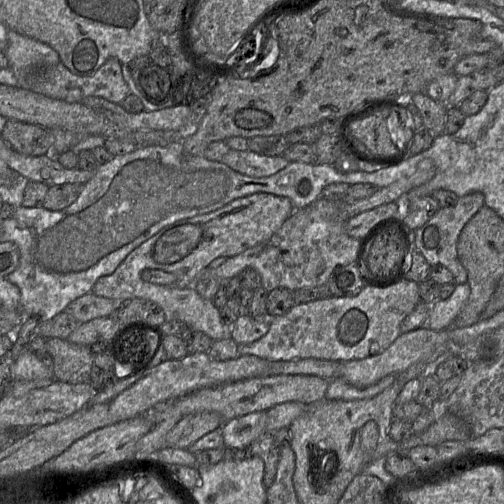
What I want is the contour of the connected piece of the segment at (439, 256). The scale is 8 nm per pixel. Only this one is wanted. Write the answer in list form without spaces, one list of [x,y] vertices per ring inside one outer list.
[[[473,192],[460,197],[454,206],[440,208],[423,226],[415,230],[415,247],[430,265],[442,265],[451,271],[454,284],[464,284],[468,280],[467,270],[457,254],[457,242],[463,227],[484,206],[484,195]]]

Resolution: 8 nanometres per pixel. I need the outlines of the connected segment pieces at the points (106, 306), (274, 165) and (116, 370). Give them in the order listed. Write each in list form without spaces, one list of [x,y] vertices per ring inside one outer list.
[[[90,292],[71,302],[65,312],[73,316],[78,323],[85,323],[92,319],[111,316],[116,304],[112,299]]]
[[[230,149],[223,157],[222,163],[250,177],[268,177],[284,169],[289,161],[283,155],[265,156],[250,150]]]
[[[133,327],[133,328],[123,328],[121,329],[110,341],[109,341],[109,353],[104,353],[104,354],[111,354],[112,357],[114,358],[114,364],[113,364],[113,380],[120,380],[120,379],[126,379],[130,377],[131,375],[136,373],[136,369],[146,366],[147,368],[152,368],[155,367],[165,360],[167,360],[165,351],[164,351],[164,346],[163,344],[159,344],[159,335],[155,333],[152,330],[146,329],[146,328],[140,328],[140,327]]]

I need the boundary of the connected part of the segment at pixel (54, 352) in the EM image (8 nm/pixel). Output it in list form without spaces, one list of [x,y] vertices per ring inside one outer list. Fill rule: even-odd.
[[[48,338],[47,352],[53,360],[53,378],[64,383],[89,382],[94,354],[89,346],[67,339]]]

